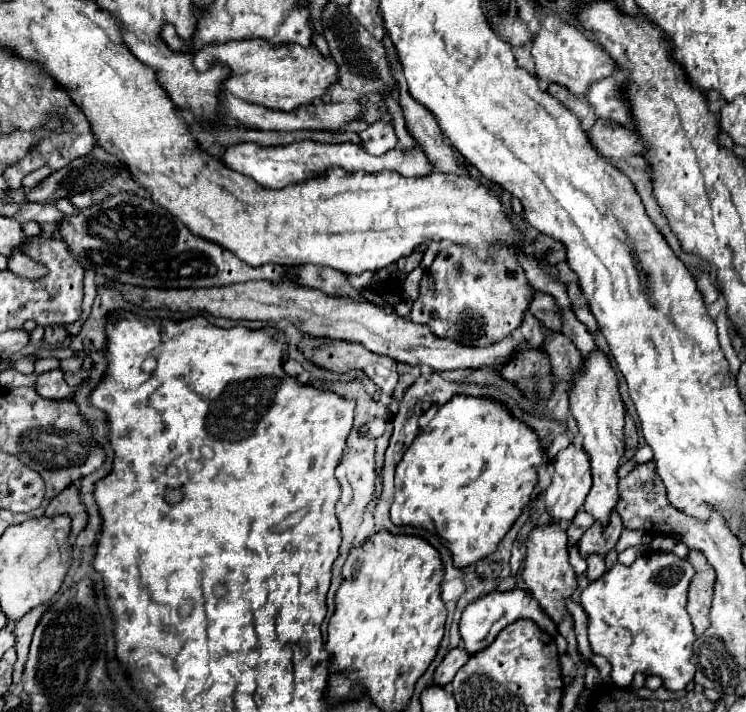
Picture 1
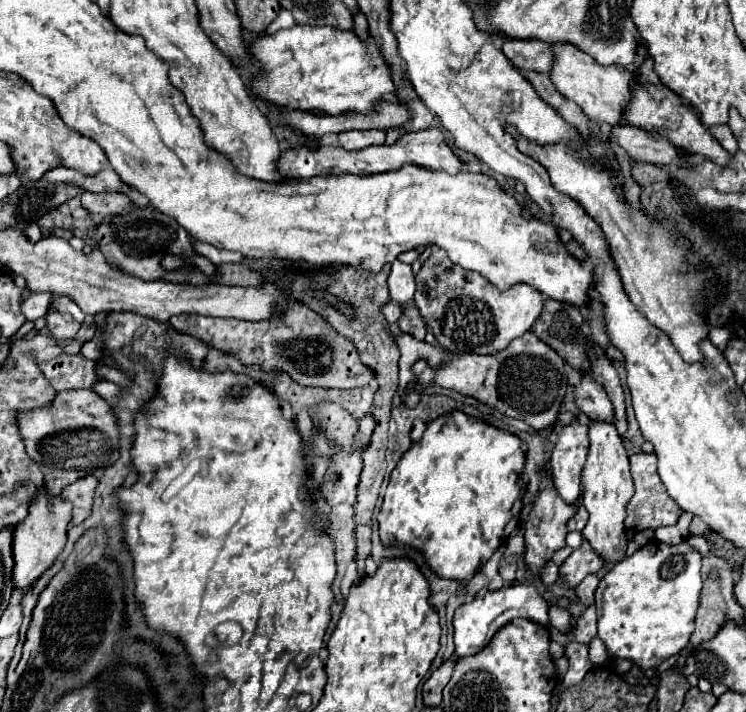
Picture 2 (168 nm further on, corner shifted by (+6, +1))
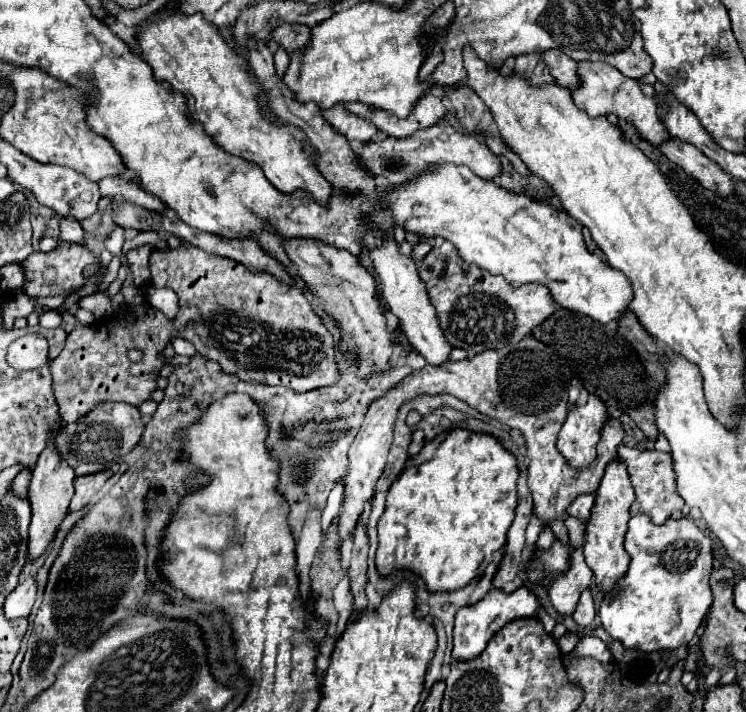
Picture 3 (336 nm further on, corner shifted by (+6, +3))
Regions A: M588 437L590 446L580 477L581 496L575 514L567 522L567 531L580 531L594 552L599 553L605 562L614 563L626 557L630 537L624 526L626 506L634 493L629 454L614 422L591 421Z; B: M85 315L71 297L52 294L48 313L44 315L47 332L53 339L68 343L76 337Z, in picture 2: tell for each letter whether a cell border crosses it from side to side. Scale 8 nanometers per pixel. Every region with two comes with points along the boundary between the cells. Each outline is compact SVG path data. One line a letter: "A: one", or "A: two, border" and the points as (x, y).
A: two, border (579, 502), (588, 515), (582, 531)
B: two, border (48, 312), (68, 313), (79, 324)

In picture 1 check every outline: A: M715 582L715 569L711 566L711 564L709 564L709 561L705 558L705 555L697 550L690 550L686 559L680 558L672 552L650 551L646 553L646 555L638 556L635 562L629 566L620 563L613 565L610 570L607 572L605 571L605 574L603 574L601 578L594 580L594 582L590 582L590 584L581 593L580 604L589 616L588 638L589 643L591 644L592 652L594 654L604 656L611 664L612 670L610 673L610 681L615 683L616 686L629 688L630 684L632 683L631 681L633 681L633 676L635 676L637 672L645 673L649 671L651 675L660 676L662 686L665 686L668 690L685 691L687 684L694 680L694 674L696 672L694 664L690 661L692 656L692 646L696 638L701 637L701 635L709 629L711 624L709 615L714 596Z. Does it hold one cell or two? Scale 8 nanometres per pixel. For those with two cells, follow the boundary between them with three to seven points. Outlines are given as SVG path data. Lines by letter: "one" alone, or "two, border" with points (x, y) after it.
A: two, border (686, 558), (695, 570), (688, 585), (685, 609), (696, 637)

